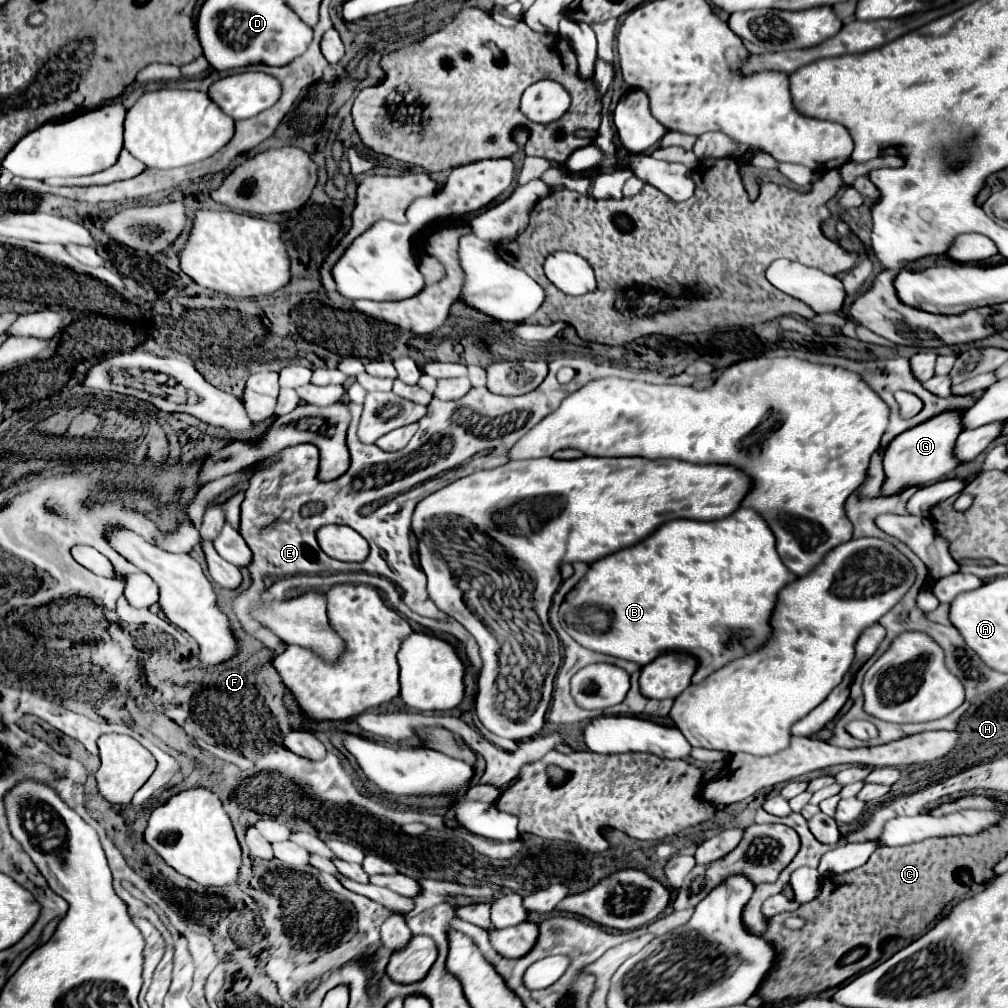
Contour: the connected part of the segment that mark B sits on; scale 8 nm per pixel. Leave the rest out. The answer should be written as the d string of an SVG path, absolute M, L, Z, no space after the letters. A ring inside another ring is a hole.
M740 508L728 518L714 522L670 520L646 540L590 564L586 576L564 598L560 622L584 648L632 660L640 666L646 666L665 652L688 652L698 659L692 682L700 684L712 672L720 670L720 666L766 646L774 632L770 620L778 604L778 594L796 578L780 562L770 526L752 508Z

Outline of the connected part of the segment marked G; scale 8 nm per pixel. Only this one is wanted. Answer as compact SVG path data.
M948 410L944 414L936 414L936 418L930 418L928 422L914 426L906 434L900 434L894 442L888 444L888 450L884 454L884 472L886 472L884 494L894 494L904 486L932 484L950 474L960 464L956 462L954 456L954 444L960 434L962 434L960 410Z

